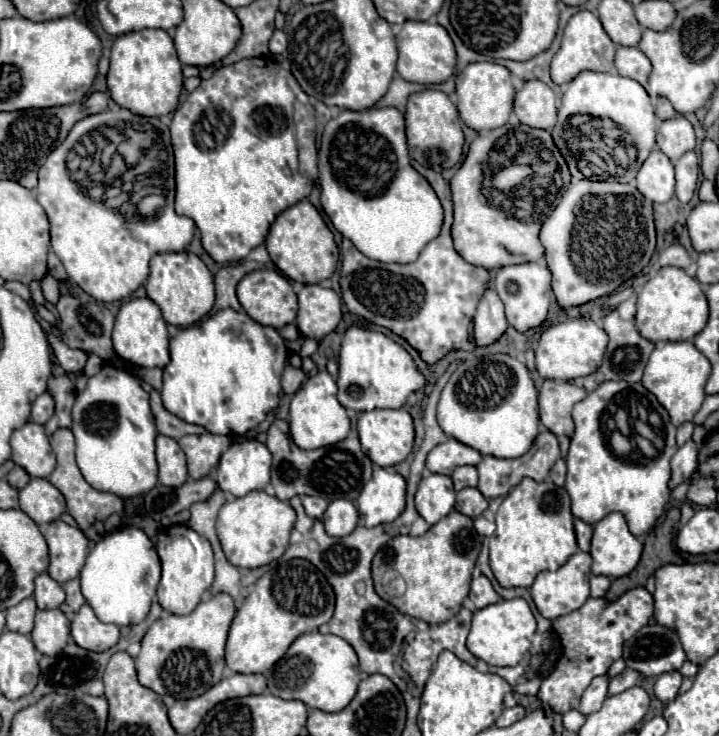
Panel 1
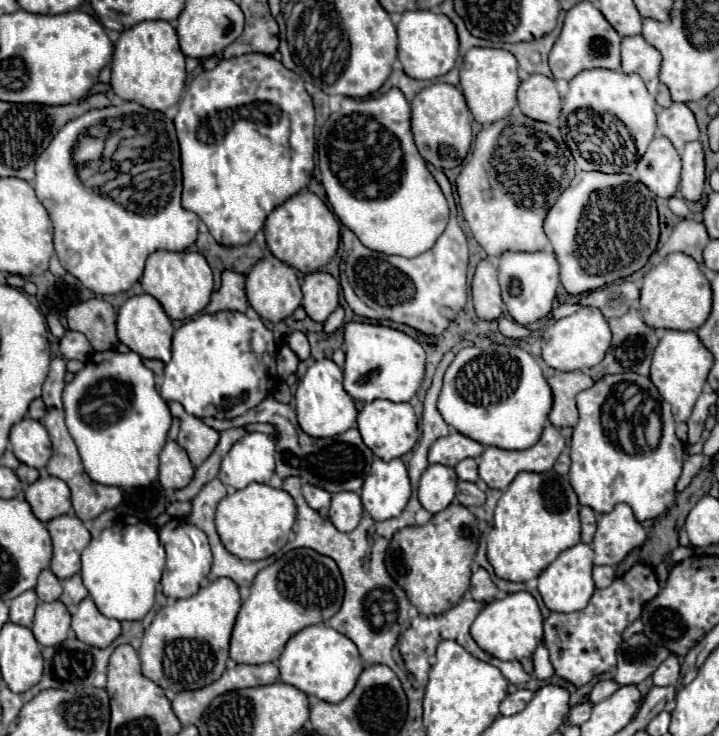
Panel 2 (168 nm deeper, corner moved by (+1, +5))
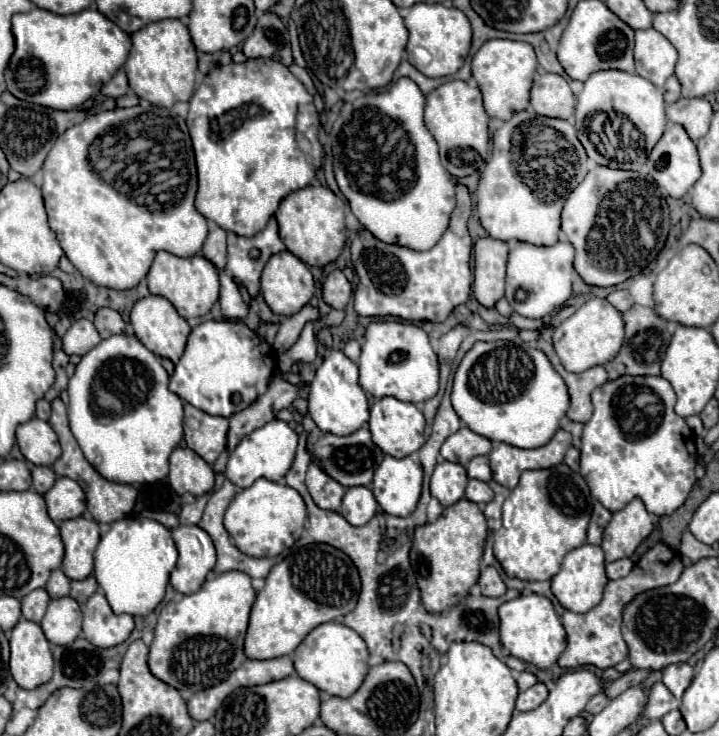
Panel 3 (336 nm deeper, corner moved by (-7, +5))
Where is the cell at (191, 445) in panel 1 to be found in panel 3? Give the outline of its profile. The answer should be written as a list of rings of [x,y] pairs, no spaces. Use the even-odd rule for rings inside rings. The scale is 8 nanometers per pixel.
[[[185,403],[183,407],[185,407],[185,441],[187,441],[187,447],[197,451],[197,455],[203,457],[211,465],[221,455],[221,451],[225,449],[229,423],[227,423],[227,419],[205,415],[203,411],[197,411],[189,403]],[[189,417],[197,419],[195,429],[187,427]]]

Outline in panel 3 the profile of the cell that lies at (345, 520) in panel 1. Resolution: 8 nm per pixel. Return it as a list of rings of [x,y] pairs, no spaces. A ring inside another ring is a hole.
[[[349,487],[343,497],[341,515],[351,525],[365,525],[377,511],[377,501],[369,487]]]

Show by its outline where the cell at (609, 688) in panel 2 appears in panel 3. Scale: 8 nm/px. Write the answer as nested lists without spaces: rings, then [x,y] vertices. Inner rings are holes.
[[[601,691],[601,693],[597,693],[597,695],[587,703],[587,707],[585,707],[585,709],[587,709],[589,713],[597,713],[597,711],[601,711],[607,703],[609,703],[609,697]]]

